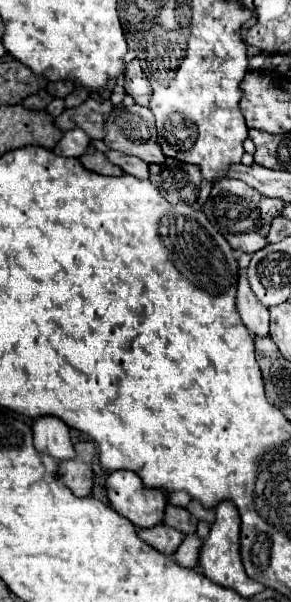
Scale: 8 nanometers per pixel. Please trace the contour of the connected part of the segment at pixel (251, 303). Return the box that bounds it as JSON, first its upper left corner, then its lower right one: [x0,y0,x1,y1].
[236,269,268,337]

